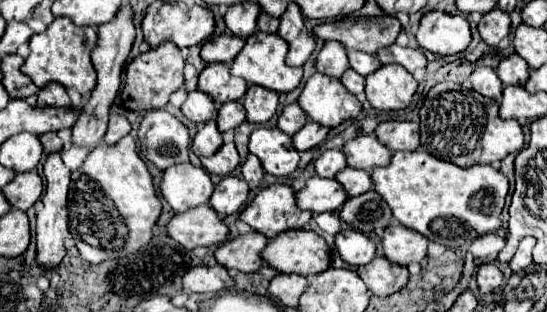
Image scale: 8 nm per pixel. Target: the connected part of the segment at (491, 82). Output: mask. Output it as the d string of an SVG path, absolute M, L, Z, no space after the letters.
M486 66L476 68L476 70L472 72L472 76L470 76L470 82L472 82L472 88L474 88L478 94L488 96L488 98L500 102L504 86L502 86L502 82L500 82L500 78L498 78L498 74L496 74L494 68L486 68Z

